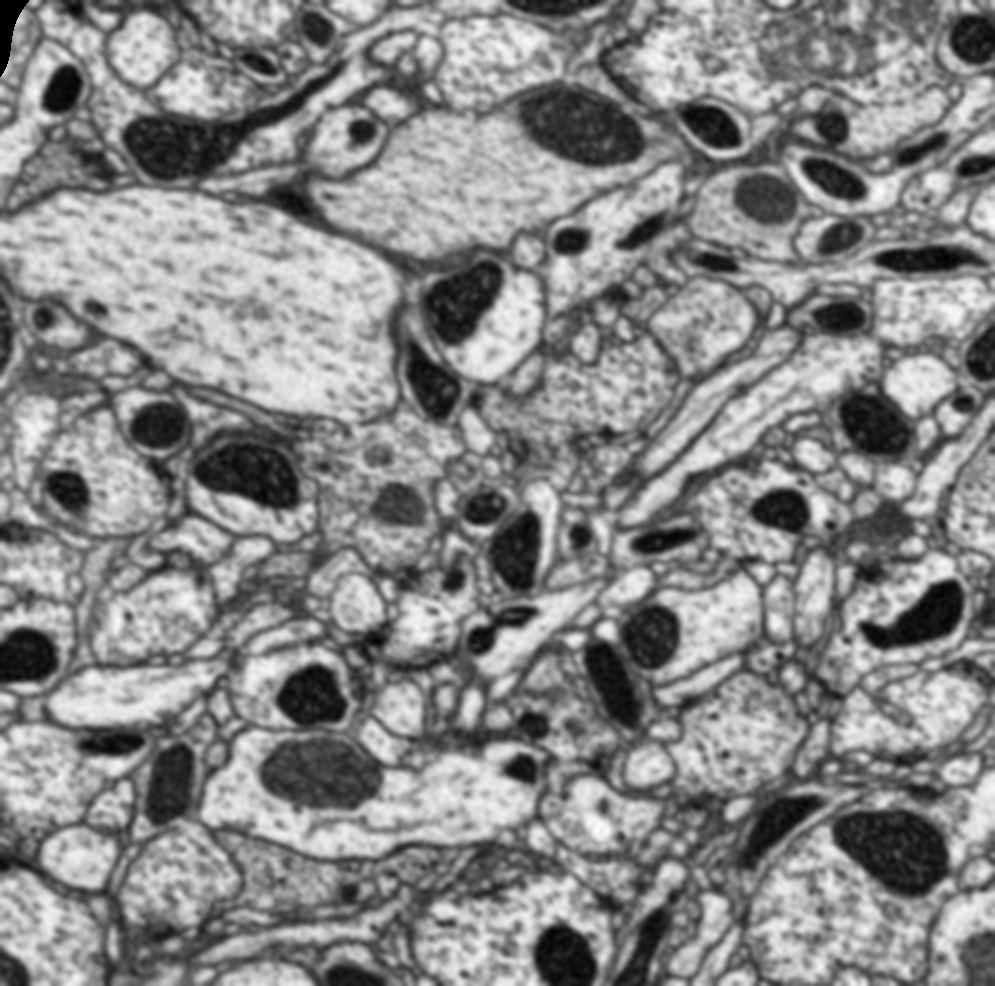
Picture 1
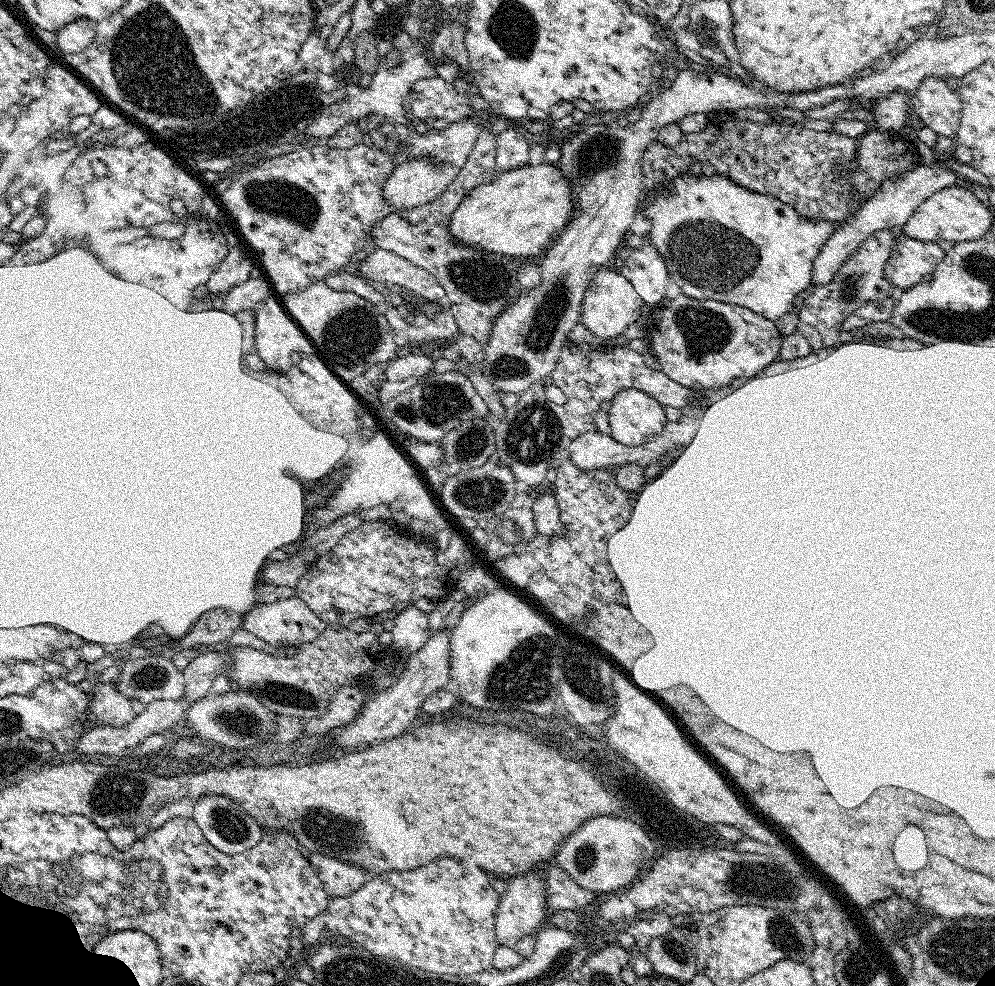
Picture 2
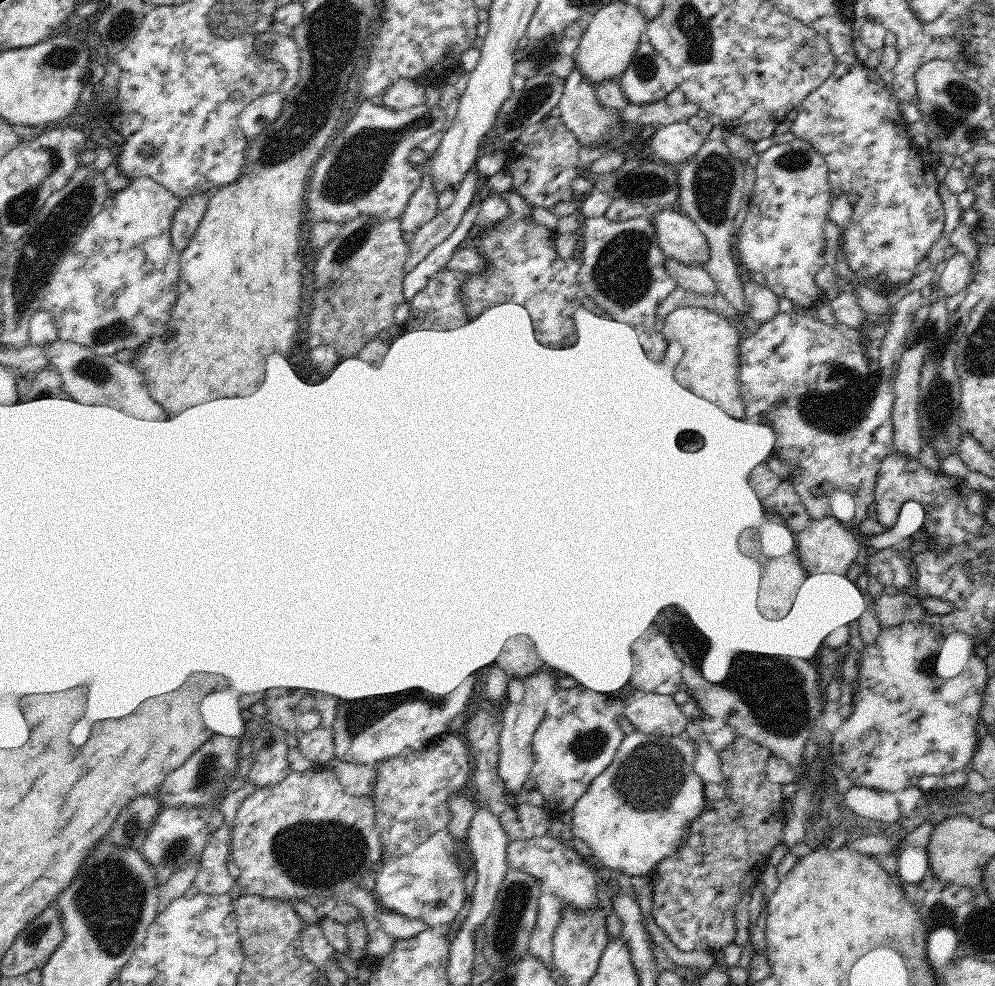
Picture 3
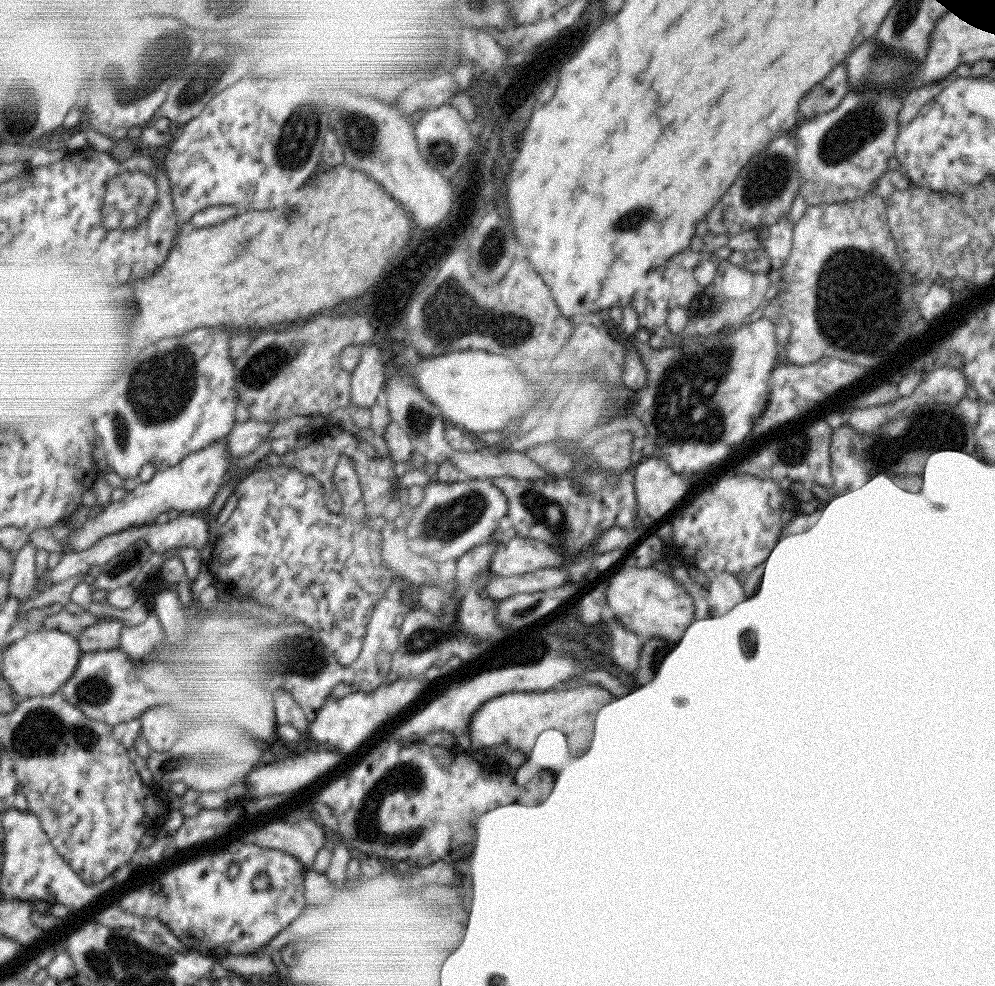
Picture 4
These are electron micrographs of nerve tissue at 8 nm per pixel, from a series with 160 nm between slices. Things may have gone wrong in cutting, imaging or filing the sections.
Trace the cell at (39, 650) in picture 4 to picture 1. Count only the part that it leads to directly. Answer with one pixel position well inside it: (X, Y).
(917, 383)

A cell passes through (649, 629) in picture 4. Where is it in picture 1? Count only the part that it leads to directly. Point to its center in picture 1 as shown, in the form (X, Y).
(398, 706)

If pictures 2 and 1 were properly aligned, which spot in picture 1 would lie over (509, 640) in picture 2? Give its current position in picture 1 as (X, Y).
(477, 339)

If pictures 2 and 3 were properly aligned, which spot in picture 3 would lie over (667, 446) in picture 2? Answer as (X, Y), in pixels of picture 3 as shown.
(493, 678)

